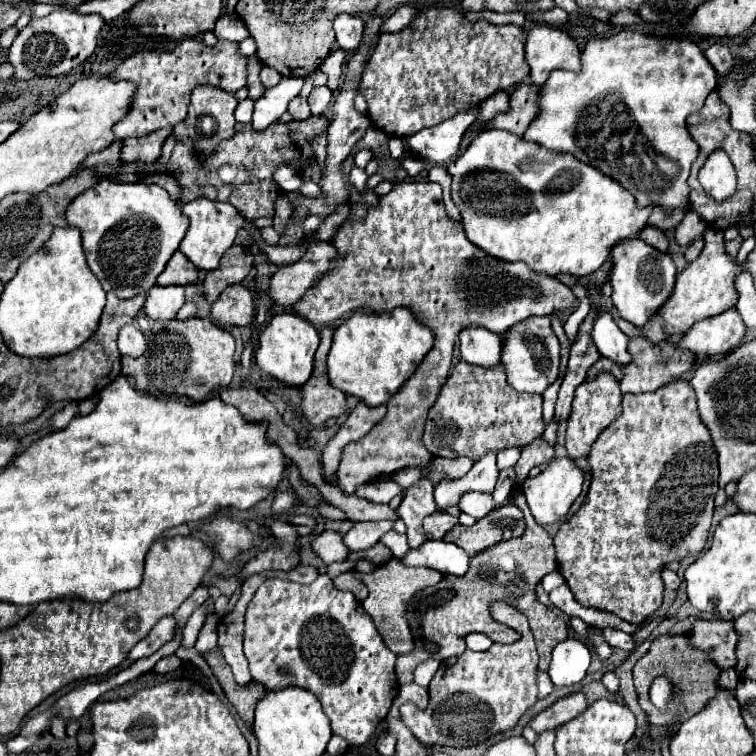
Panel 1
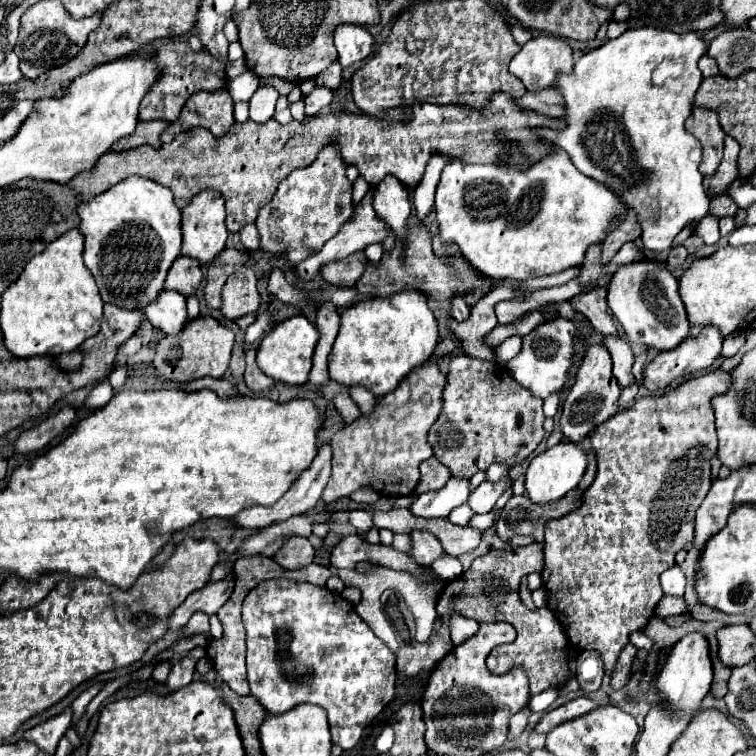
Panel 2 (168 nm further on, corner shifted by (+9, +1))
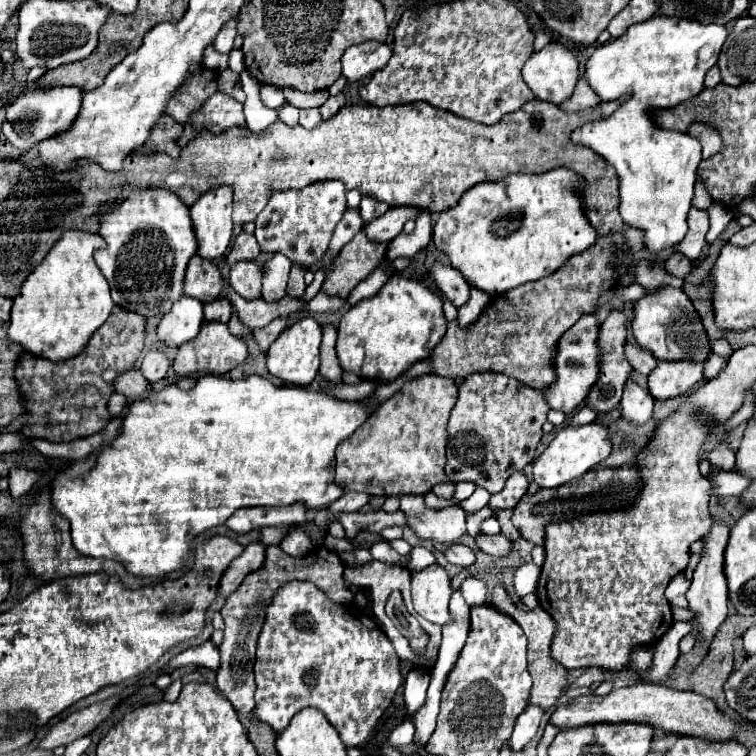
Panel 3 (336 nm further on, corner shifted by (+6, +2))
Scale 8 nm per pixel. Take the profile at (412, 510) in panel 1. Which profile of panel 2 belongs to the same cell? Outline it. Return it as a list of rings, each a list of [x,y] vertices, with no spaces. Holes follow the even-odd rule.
[[[411,532],[411,540],[413,540],[411,558],[419,560],[419,564],[431,564],[433,560],[445,554],[441,542],[431,532]]]

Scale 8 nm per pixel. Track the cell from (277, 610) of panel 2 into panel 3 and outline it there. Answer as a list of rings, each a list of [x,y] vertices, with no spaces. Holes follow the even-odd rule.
[[[290,581],[282,585],[270,601],[258,639],[254,675],[258,687],[254,707],[256,719],[266,721],[274,731],[282,731],[294,713],[304,707],[316,707],[326,715],[340,733],[342,743],[348,747],[356,747],[366,741],[402,685],[400,659],[390,639],[374,623],[374,619],[364,615],[354,603],[338,605],[326,599],[326,595],[310,581]]]

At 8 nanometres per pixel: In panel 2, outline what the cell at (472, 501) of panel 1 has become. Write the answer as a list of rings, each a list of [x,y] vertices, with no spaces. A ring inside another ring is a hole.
[[[507,476],[501,478],[499,482],[481,482],[477,486],[477,490],[469,496],[467,504],[475,510],[475,514],[485,514],[495,506],[495,502],[501,498],[501,494],[509,488],[513,488],[513,482]]]

